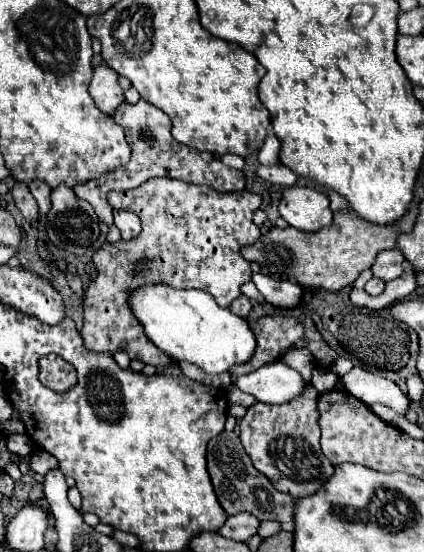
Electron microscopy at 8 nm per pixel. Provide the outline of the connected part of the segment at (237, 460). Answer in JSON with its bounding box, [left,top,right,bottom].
[208,432,294,524]

